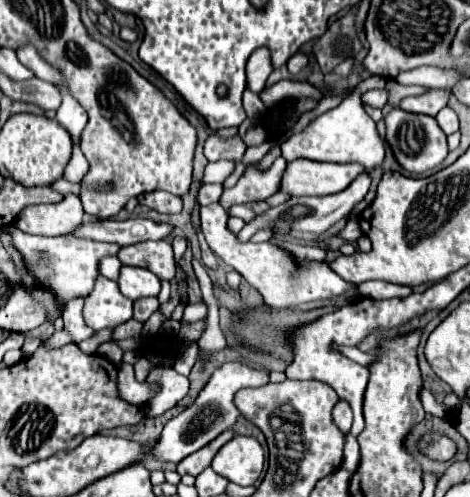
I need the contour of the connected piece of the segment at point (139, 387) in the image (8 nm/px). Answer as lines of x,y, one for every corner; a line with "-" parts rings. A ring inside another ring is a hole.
130,364
120,366
118,390
120,390
120,396
124,400
128,400
130,404
136,404
136,406
144,406
154,392
152,386
148,386
146,382
136,382
134,380
134,370
132,370

